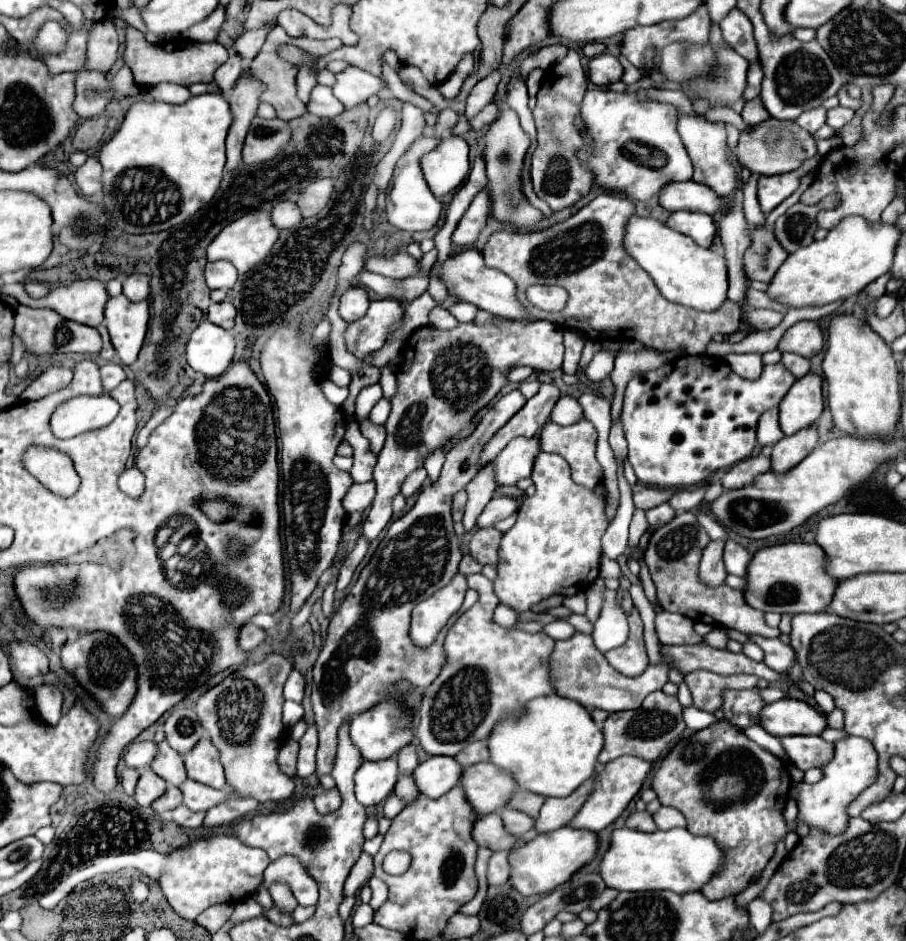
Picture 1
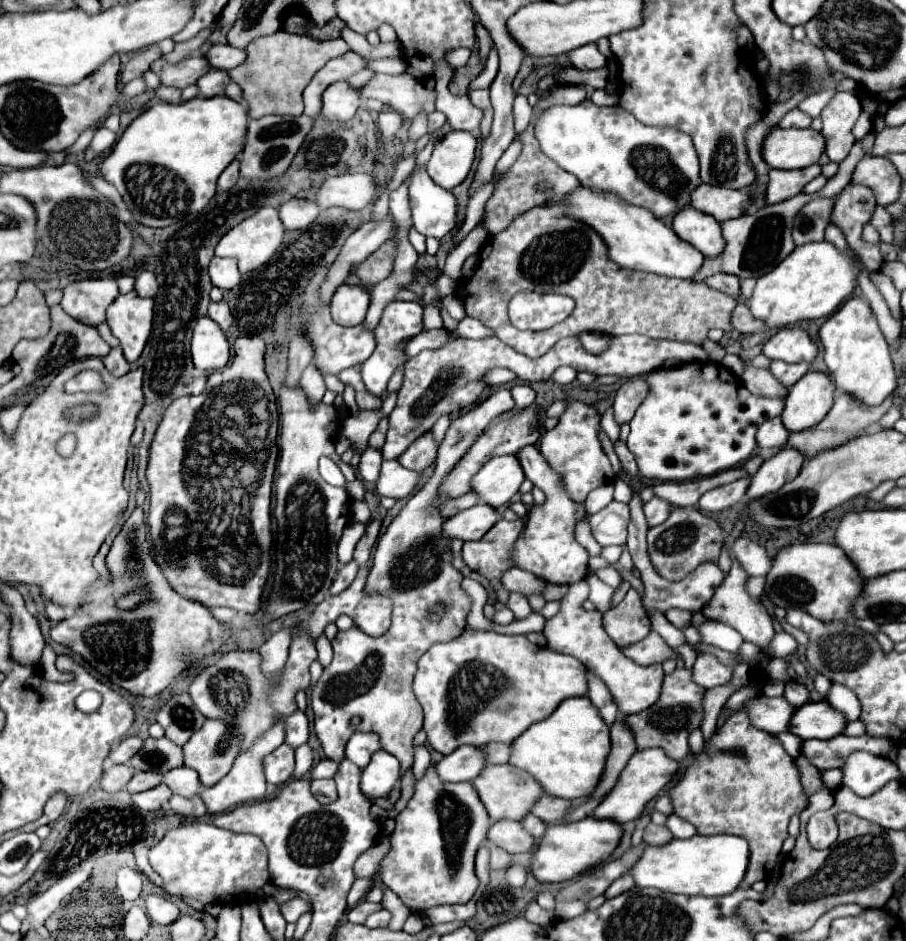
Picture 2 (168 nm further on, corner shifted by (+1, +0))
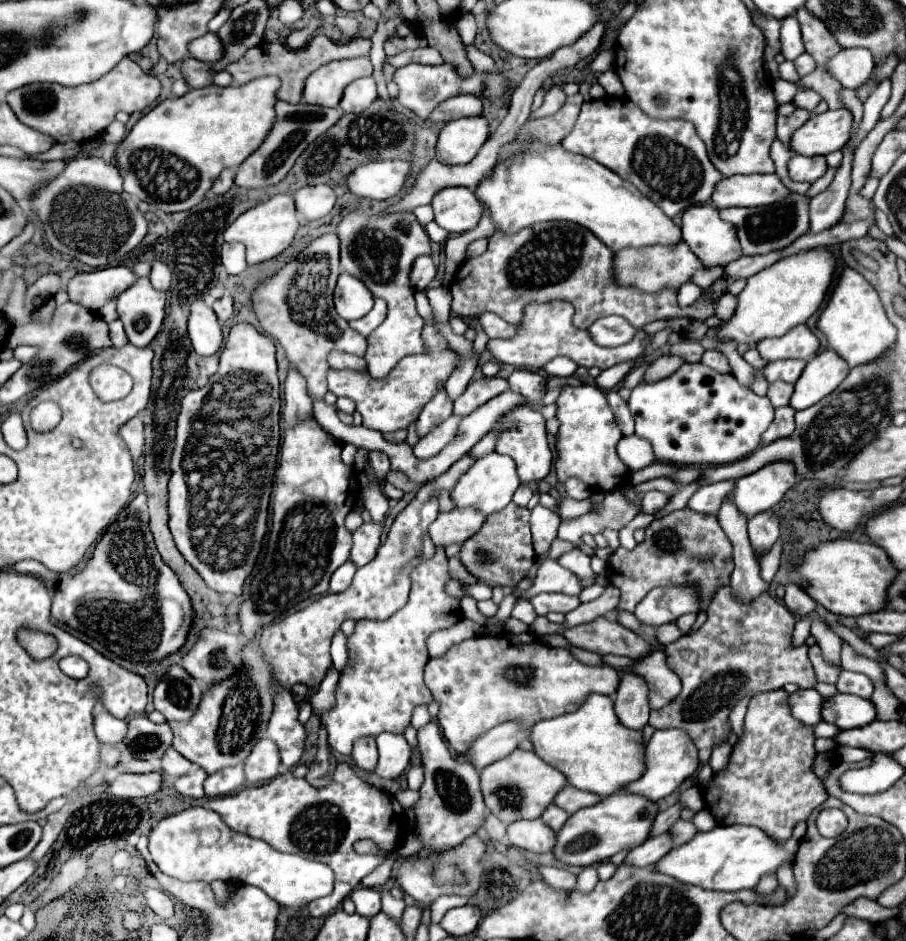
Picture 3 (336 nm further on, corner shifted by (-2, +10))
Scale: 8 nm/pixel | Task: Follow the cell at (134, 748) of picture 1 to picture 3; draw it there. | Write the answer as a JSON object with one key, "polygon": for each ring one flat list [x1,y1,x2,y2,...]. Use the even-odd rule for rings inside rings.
{"polygon":[[101,706,95,708,95,734,103,744,121,744,127,736,127,722,109,716]]}

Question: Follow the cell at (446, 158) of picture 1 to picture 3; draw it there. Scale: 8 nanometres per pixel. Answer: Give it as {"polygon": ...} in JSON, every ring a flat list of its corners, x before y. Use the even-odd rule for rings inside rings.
{"polygon":[[485,116,453,120,445,124,439,134,435,158,447,166,469,164,477,156,479,148,485,144,487,136,489,124]]}

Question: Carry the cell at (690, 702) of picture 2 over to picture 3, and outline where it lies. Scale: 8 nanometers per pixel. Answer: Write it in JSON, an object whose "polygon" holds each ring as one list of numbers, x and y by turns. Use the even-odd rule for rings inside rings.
{"polygon":[[727,586,719,588,707,608,707,622,697,632,685,634,677,642,665,646,667,666,681,678,683,690,665,708,651,710,649,726,655,730,685,730,689,738,695,740,703,764,709,760,711,748,717,742,727,740,727,716,739,698,777,690,787,682,795,682,799,688,813,688,817,680,835,684,841,668,823,662,819,646,809,648,813,662,811,666,807,658,807,646,791,646,793,626,795,616,773,596,765,594,753,600,753,604,737,604,729,596],[755,640,761,640,761,644,755,644],[813,668,817,680,813,676]]}

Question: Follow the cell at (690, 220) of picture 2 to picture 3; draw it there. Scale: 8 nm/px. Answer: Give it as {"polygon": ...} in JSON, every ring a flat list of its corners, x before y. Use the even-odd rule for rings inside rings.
{"polygon":[[695,204,683,212,683,240,705,266,727,266,741,258,733,224,721,220,711,204]]}

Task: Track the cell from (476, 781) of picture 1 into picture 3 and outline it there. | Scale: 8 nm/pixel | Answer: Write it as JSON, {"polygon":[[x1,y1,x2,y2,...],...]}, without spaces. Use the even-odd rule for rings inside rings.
{"polygon":[[515,750,509,756,489,764,481,772,481,790,485,796,485,804,505,824,511,824,513,820,523,820,523,818,527,820,539,818,541,812,551,804,553,796,565,784,567,784,565,776,559,770,545,764,541,758,535,756,535,752,525,752,525,750],[501,790,507,790,513,796,513,800,507,796,499,796]]}

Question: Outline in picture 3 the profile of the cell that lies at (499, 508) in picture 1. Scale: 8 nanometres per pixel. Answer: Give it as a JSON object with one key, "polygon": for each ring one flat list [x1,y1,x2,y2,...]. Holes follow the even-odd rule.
{"polygon":[[455,508,451,512,441,512,429,526,429,536,435,546,449,546,453,542,461,544,481,528,485,518,487,516,477,508]]}

